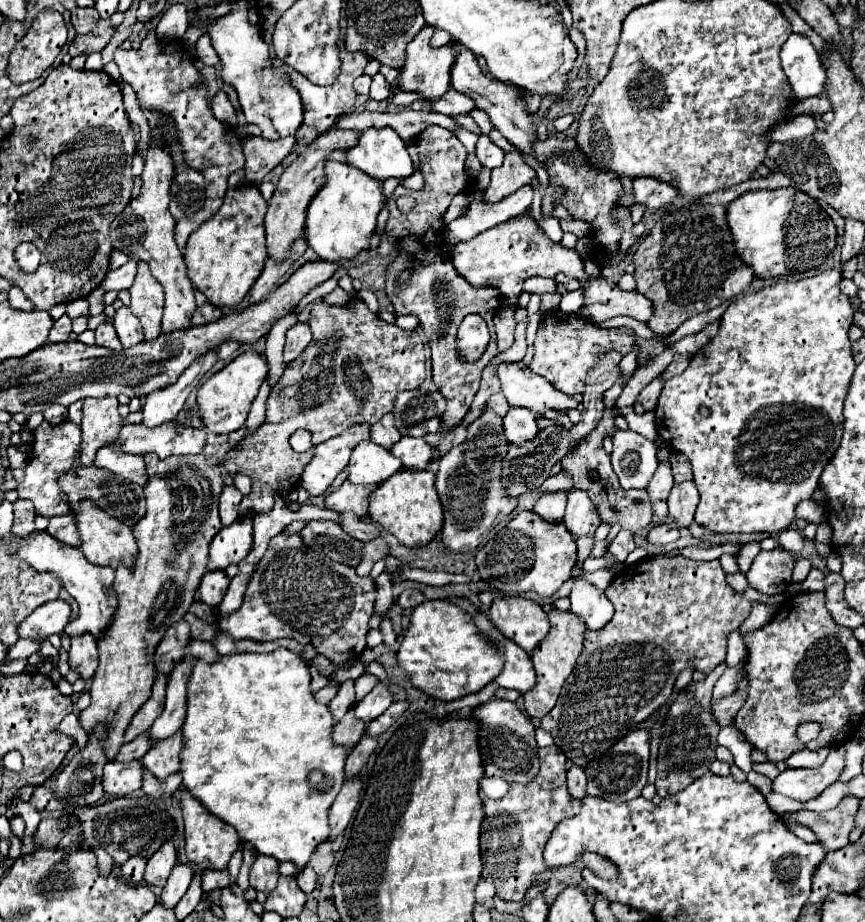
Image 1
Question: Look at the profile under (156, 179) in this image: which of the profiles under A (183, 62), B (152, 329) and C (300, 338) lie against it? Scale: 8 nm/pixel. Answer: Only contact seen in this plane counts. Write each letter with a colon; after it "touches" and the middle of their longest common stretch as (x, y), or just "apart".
A: touches (174, 238)
B: touches (161, 287)
C: apart

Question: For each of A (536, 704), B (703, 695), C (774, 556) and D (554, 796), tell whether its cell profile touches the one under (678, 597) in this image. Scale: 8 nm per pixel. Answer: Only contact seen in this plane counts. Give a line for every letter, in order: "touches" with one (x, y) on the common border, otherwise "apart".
A: touches (567, 676)
B: touches (716, 665)
C: touches (765, 594)
D: touches (562, 750)

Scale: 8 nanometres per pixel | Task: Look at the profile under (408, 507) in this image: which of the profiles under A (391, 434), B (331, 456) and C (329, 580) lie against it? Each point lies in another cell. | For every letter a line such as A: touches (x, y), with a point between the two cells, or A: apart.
A: apart
B: apart
C: apart

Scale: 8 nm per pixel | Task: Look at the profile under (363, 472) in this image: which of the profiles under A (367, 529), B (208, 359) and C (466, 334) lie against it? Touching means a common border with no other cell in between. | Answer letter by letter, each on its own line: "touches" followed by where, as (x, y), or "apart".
A: apart
B: apart
C: apart

